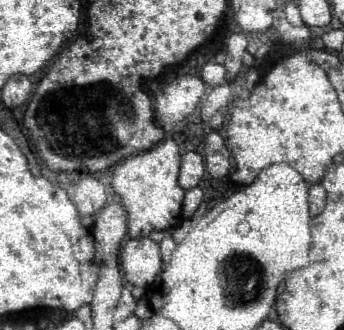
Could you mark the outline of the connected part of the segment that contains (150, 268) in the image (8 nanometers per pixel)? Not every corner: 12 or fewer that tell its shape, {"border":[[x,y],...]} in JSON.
{"border":[[128,240],[120,264],[132,286],[146,286],[162,270],[158,244]]}

